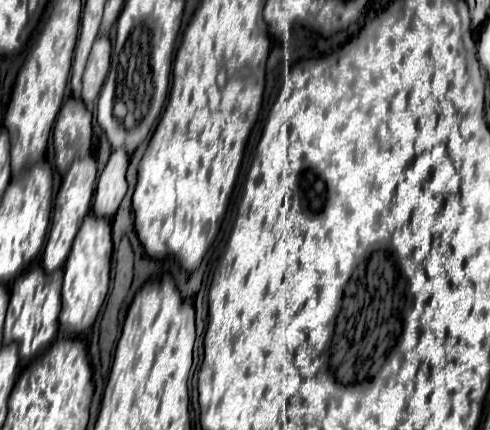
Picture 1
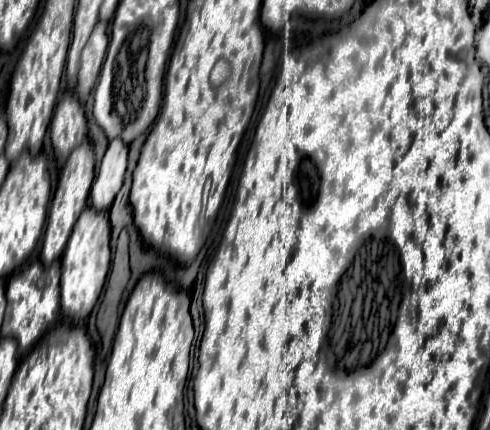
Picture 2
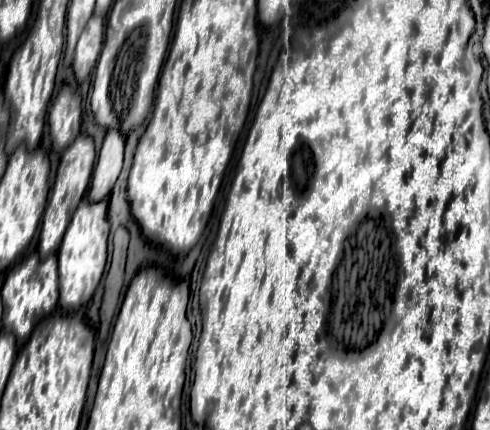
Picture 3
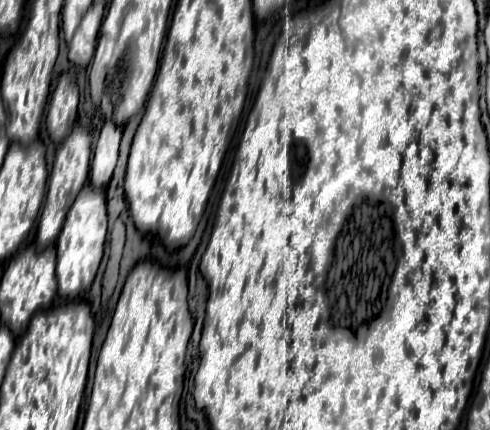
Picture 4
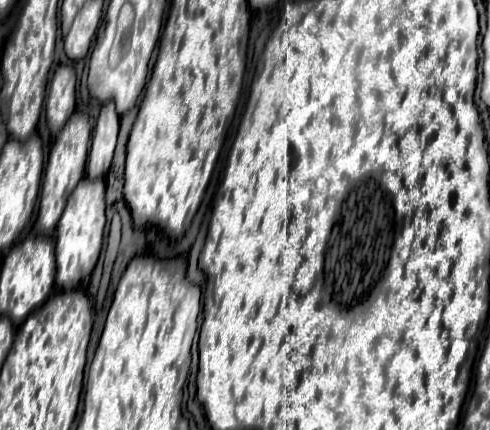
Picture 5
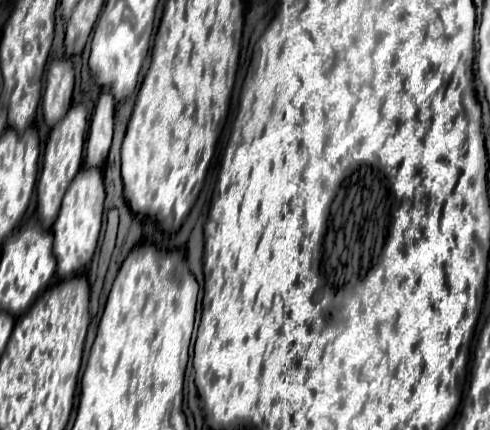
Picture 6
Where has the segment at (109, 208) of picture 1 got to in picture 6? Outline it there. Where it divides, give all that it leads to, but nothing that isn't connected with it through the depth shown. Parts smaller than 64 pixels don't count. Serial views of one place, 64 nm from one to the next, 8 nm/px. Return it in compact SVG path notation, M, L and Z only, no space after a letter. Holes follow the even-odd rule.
M100 92L88 126L86 166L102 166L108 156L114 132L114 106L114 96L110 96L110 92Z

